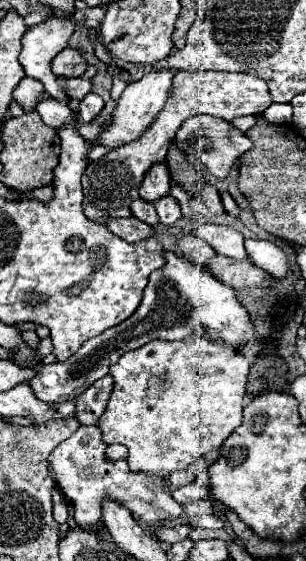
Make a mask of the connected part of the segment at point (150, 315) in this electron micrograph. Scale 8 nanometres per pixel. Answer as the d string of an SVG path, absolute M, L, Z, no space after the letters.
M166 252L166 266L150 276L140 308L124 320L120 328L110 328L108 332L88 340L72 360L66 360L64 364L42 364L36 378L30 380L30 388L44 402L60 404L76 400L92 382L104 378L110 366L116 364L124 352L140 348L150 340L184 340L194 336L196 330L204 332L214 342L232 346L236 352L246 346L246 342L258 340L256 326L250 322L250 312L240 304L232 288L212 278L204 266L188 262L174 252Z

